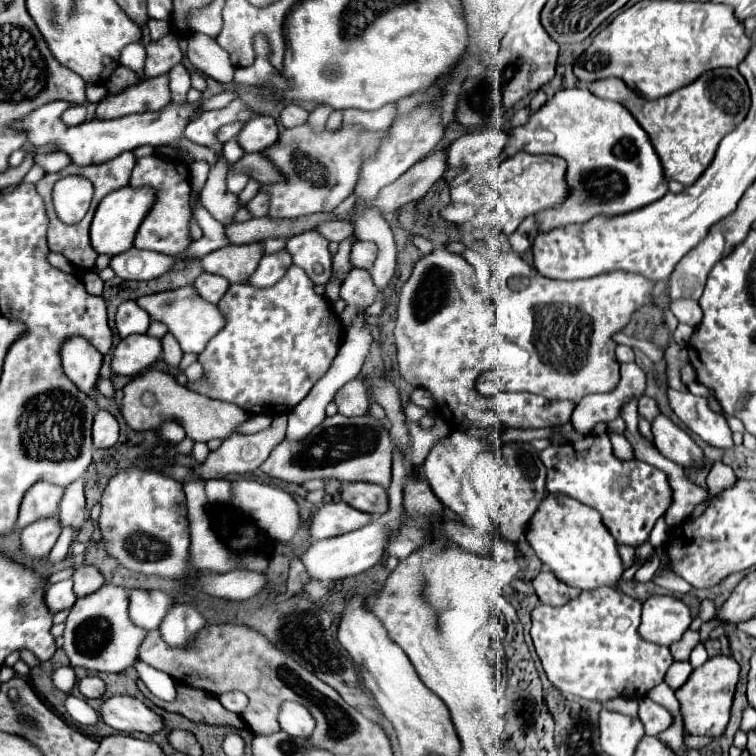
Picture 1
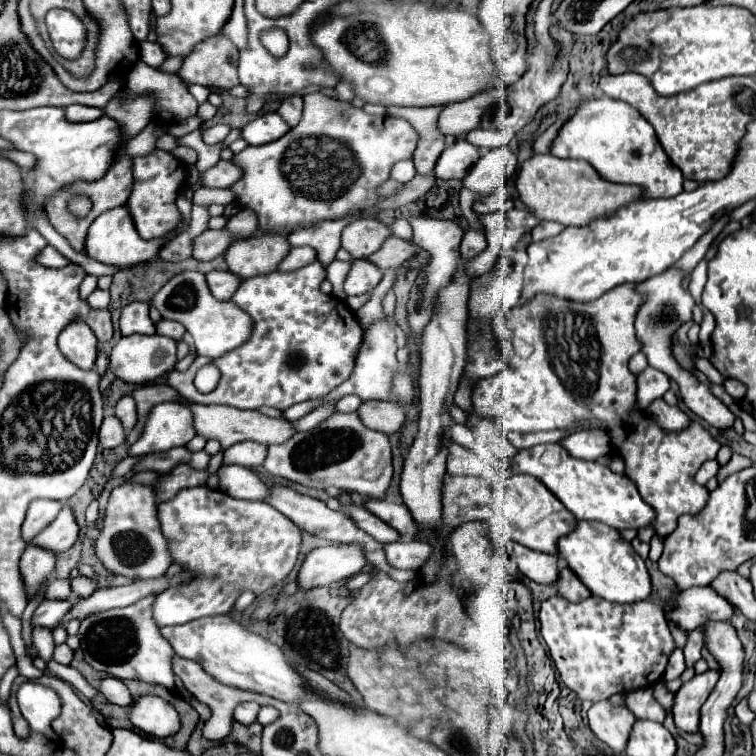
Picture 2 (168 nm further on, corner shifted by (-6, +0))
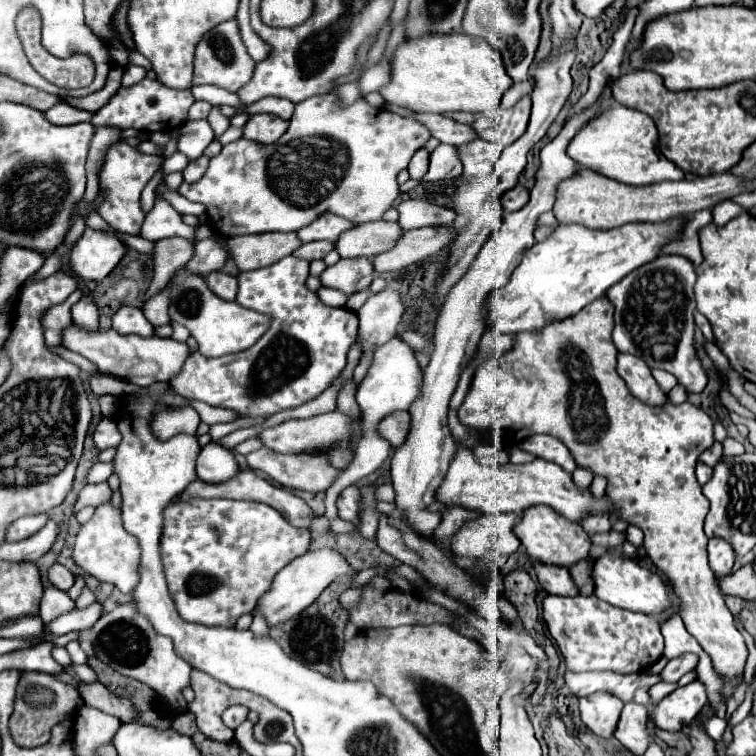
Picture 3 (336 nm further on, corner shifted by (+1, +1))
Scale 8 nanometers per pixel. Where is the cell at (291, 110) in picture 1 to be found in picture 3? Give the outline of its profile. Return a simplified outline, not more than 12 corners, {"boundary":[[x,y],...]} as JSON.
{"boundary":[[264,97],[248,105],[250,115],[272,113],[290,119],[294,103],[280,97]]}

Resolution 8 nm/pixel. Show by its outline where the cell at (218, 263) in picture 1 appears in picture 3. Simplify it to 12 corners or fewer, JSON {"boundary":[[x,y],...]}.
{"boundary":[[298,235],[230,237],[238,269],[268,267],[302,245]]}

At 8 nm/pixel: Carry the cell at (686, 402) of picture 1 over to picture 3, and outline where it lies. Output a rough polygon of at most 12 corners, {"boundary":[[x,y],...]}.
{"boundary":[[658,255],[610,287],[616,349],[700,393],[696,267]]}

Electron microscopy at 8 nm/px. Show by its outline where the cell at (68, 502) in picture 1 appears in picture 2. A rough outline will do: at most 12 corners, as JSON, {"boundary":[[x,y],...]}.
{"boundary":[[67,504],[61,522],[49,524],[33,544],[69,550],[79,538],[77,520]]}

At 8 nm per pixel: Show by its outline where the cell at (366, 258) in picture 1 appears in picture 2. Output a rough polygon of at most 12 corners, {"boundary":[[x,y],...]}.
{"boundary":[[389,236],[367,260],[381,270],[401,268],[417,246]]}

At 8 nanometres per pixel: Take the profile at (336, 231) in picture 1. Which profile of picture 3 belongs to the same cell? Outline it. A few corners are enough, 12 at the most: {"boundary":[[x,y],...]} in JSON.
{"boundary":[[372,221],[336,241],[344,259],[390,251],[402,227]]}

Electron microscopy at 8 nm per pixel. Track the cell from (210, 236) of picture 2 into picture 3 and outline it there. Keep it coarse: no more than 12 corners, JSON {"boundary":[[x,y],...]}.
{"boundary":[[180,237],[154,243],[154,277],[146,297],[182,269],[194,245]]}

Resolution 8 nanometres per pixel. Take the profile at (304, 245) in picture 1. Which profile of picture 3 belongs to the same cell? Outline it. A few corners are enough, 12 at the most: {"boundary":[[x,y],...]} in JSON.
{"boundary":[[330,213],[298,231],[302,243],[336,241],[354,223]]}

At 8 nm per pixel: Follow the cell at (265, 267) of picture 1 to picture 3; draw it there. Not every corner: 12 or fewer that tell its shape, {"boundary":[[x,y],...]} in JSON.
{"boundary":[[332,241],[304,243],[296,257],[312,261],[324,259],[336,245]]}

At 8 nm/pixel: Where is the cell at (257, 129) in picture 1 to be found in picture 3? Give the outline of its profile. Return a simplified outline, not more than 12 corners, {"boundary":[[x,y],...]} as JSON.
{"boundary":[[252,115],[244,139],[270,145],[288,129],[276,115]]}

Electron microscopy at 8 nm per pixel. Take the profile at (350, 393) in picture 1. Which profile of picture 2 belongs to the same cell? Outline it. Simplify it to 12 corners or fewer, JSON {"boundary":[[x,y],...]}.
{"boundary":[[381,400],[363,402],[357,414],[367,428],[399,432],[401,406]]}

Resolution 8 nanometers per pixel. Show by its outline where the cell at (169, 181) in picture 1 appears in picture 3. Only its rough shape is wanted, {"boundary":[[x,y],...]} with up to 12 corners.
{"boundary":[[114,143],[98,169],[100,217],[138,235],[140,193],[162,157]]}

